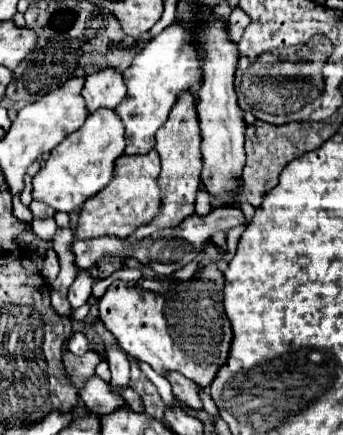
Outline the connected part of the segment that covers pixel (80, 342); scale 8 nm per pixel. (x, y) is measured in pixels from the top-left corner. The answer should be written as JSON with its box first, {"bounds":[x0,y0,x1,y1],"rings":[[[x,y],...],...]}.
{"bounds":[67,332,89,354],"rings":[[[73,332],[73,336],[69,338],[69,342],[67,342],[67,350],[69,352],[73,352],[73,354],[85,354],[87,350],[89,350],[89,340],[87,340],[87,336],[83,334],[83,332]]]}

